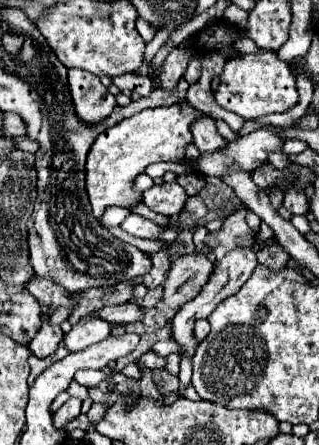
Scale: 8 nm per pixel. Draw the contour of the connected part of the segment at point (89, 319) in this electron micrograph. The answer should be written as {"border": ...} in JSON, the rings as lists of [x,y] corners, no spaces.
{"border":[[[89,312],[71,328],[71,332],[65,334],[65,346],[69,352],[85,350],[87,346],[105,340],[109,332],[111,332],[111,324],[99,318],[97,312]]]}

